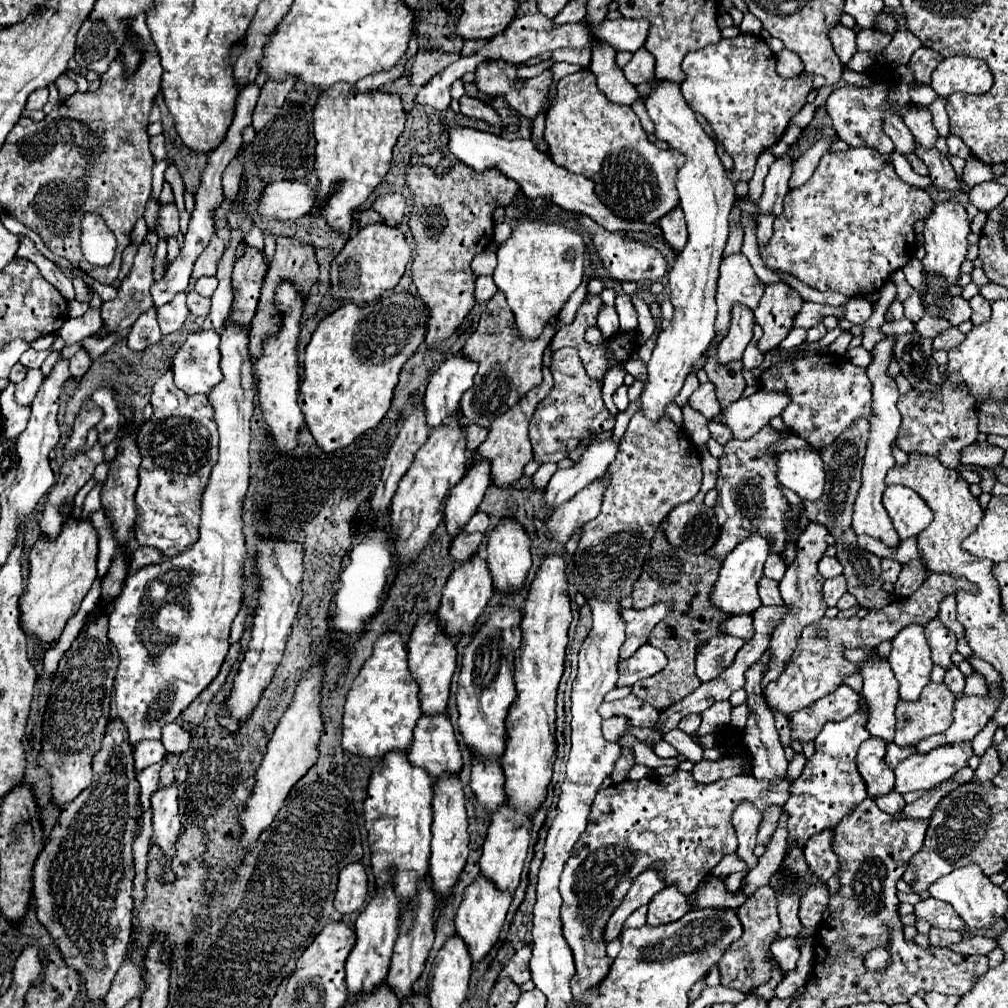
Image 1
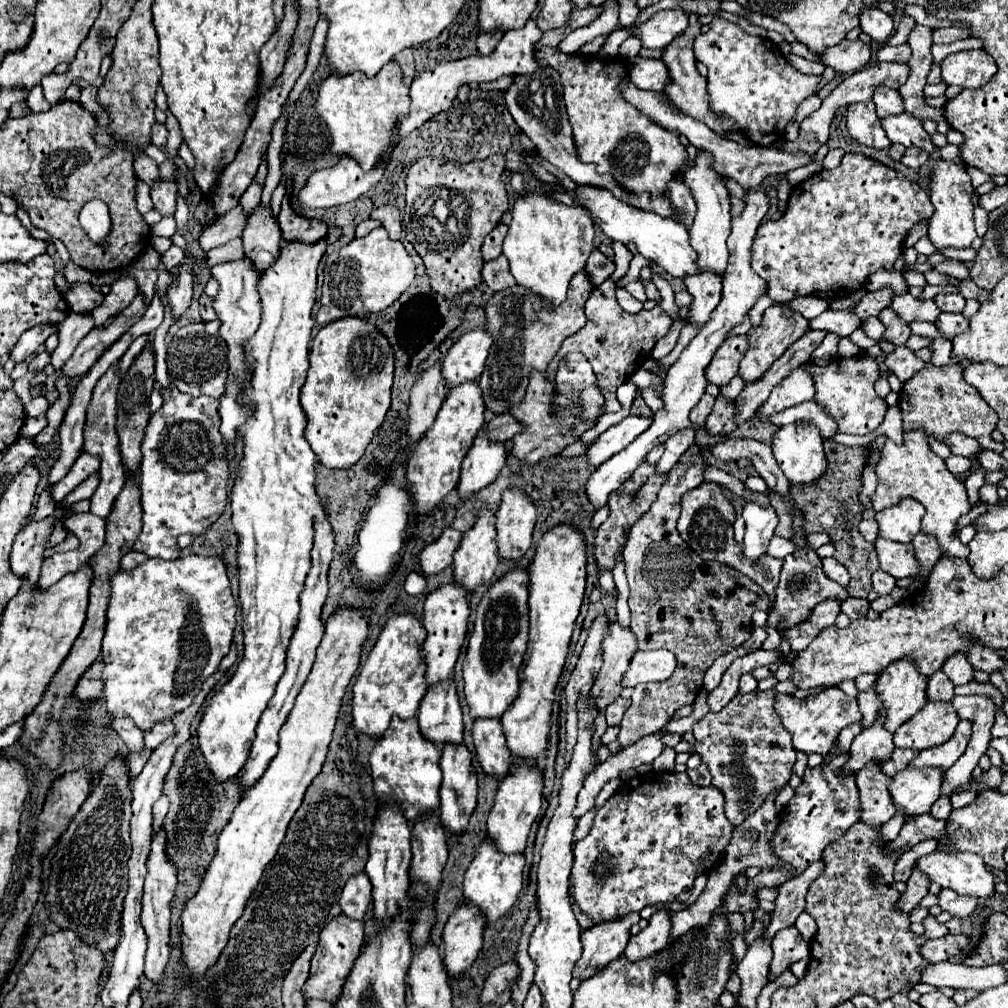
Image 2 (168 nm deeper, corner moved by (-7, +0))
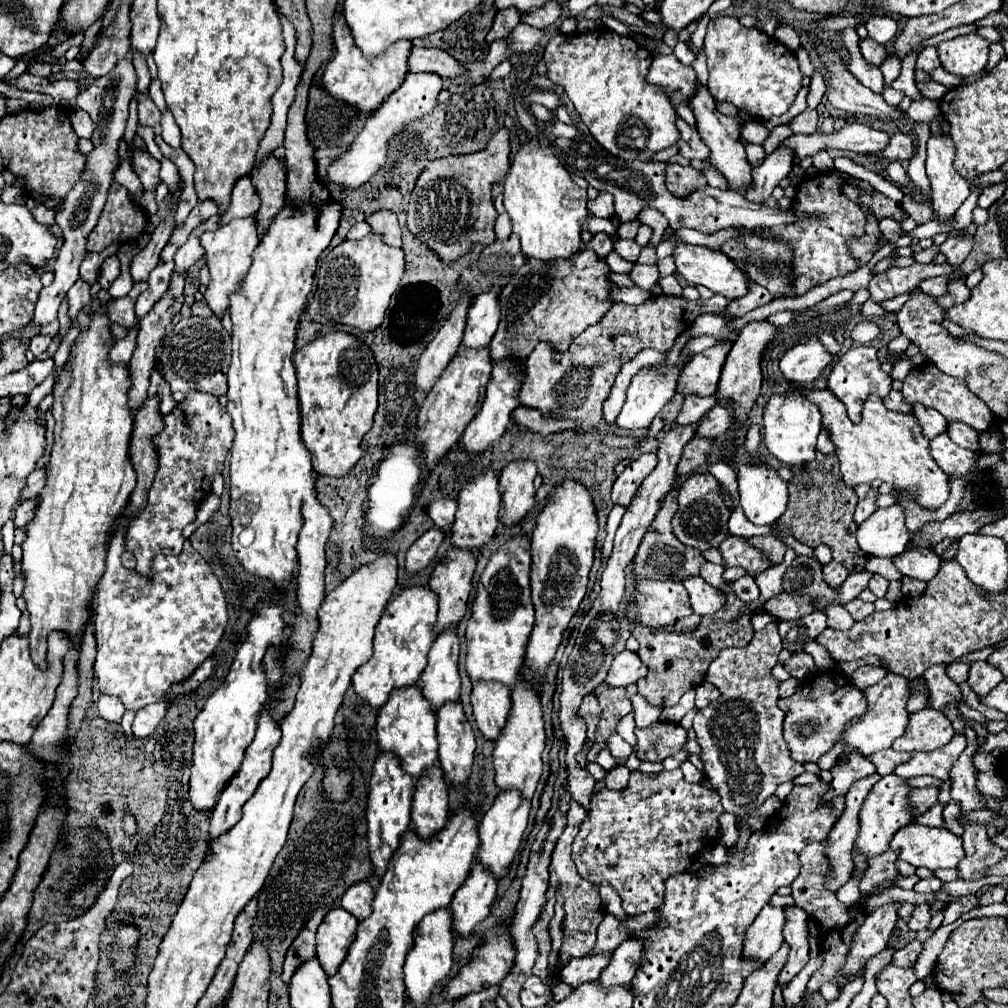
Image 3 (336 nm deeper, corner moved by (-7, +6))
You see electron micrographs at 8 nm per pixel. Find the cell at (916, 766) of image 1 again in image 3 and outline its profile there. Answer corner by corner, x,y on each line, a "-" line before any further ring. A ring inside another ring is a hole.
885,775
873,785
873,789
867,795
867,799
861,807
861,813
859,813
859,835
853,845
853,855
859,855
865,861
869,861
871,857
887,851
889,841
895,835
895,831
913,821
913,817
907,811
909,809
907,807
907,793
909,791
911,789
907,787
907,781
897,775

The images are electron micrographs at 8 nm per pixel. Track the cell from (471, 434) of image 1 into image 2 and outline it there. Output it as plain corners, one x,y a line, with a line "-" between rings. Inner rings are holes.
511,413
497,415
491,421
487,421
487,435
493,441
509,441
519,431
521,431
521,425
511,417

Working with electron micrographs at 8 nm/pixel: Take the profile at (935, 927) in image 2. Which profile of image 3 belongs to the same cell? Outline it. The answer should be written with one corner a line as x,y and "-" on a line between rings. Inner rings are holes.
921,903
921,905
915,905
913,915
909,917
907,925
909,925
909,929
913,929
913,931
921,931
921,929
927,929
929,921
931,921
929,905
927,905
927,903

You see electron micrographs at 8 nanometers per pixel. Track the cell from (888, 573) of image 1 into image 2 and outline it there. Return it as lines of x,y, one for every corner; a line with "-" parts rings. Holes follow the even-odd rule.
881,569
873,575
873,589
879,593
879,595
889,595
895,587
895,579
889,575
889,573
883,573

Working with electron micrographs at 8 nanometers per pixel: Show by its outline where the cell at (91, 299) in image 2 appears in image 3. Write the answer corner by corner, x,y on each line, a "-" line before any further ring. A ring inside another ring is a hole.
131,297
111,299
107,307
107,315
113,323
123,325
125,329
139,329
139,319
135,315
135,301

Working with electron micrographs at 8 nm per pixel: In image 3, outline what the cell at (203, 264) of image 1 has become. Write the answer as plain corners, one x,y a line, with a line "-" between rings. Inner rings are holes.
241,177
235,187
233,187
233,195
231,195
231,205
229,211
223,215
223,225
229,223
231,219
237,217
247,217
255,211
259,211
259,195
255,191
255,187
251,185
249,177

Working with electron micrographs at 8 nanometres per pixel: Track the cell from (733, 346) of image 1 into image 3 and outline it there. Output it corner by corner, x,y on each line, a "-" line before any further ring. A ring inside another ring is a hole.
723,343
697,353
681,371
677,391
681,395
713,395
721,377
721,367
731,351
731,343

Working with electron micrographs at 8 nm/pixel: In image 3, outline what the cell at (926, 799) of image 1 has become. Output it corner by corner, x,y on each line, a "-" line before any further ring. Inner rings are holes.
975,661
975,663
971,663
971,669
969,669
969,685
971,685
971,689
979,695
979,697
983,697
983,695
987,695
999,681
1003,679
1003,675
1001,675
1001,671
997,669
997,667
993,667
991,663
987,663
987,661

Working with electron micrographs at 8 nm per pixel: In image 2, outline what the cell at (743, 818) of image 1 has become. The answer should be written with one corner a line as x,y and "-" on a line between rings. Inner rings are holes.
757,689
745,695
739,693
721,711
707,713
693,727
693,735
697,739
695,751
701,755
703,763
709,765
713,785
723,791
725,815
733,825
741,825
759,809
773,789
781,789
791,777
795,749
791,745
791,735
773,711
773,697
773,689

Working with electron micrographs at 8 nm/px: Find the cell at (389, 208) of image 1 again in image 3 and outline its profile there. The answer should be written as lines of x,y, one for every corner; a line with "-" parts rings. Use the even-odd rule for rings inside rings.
377,211
365,219
373,233
383,237
383,243
391,247
401,247
401,227
397,223
397,215
391,211

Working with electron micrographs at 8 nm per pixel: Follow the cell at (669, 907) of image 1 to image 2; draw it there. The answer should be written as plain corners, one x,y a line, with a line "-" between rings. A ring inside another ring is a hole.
657,911
655,915
651,915
649,925
639,935
633,935
629,939
623,955
631,961
645,959
647,955
651,955
651,953
663,949
663,945
667,945
669,933
671,933
669,913
667,911

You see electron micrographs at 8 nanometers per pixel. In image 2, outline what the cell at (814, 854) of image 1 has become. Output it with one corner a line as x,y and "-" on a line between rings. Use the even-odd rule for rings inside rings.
817,861
811,867
807,867
799,877
783,883
779,887
779,895
775,899
775,911
773,911
773,919
769,923
769,927
765,929
765,939
773,937
779,929
789,927
795,923
797,915
803,911
805,905
805,893
811,885
811,881
815,877
819,877
823,873
823,863

